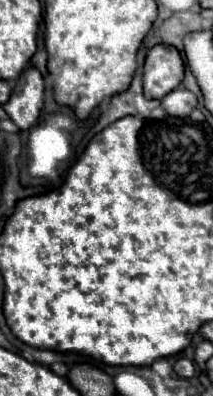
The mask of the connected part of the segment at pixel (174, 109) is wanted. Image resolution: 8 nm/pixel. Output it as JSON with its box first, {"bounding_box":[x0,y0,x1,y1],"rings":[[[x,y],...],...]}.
{"bounding_box":[161,87,197,117],"rings":[[[177,87],[173,89],[171,93],[167,93],[163,99],[161,99],[161,105],[165,107],[165,111],[169,115],[175,115],[175,117],[189,117],[189,113],[197,107],[197,97],[185,89],[185,87]]]}

